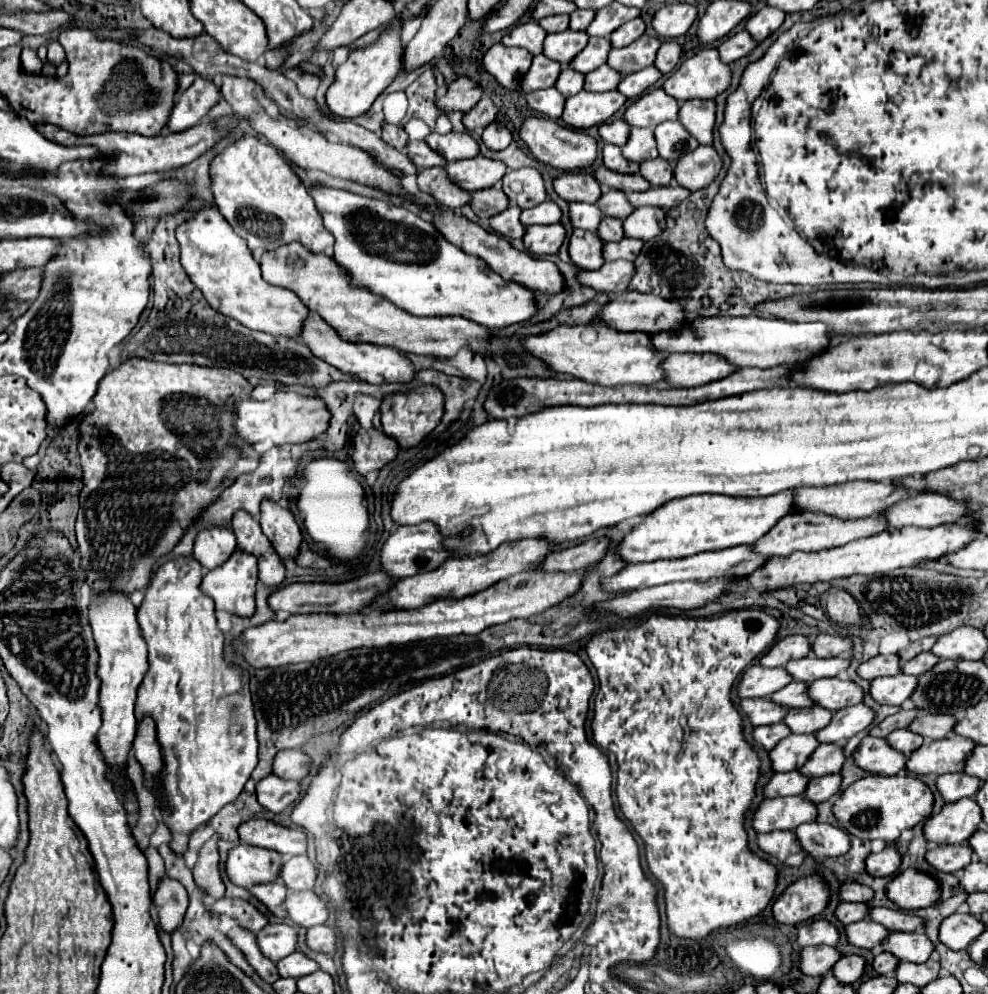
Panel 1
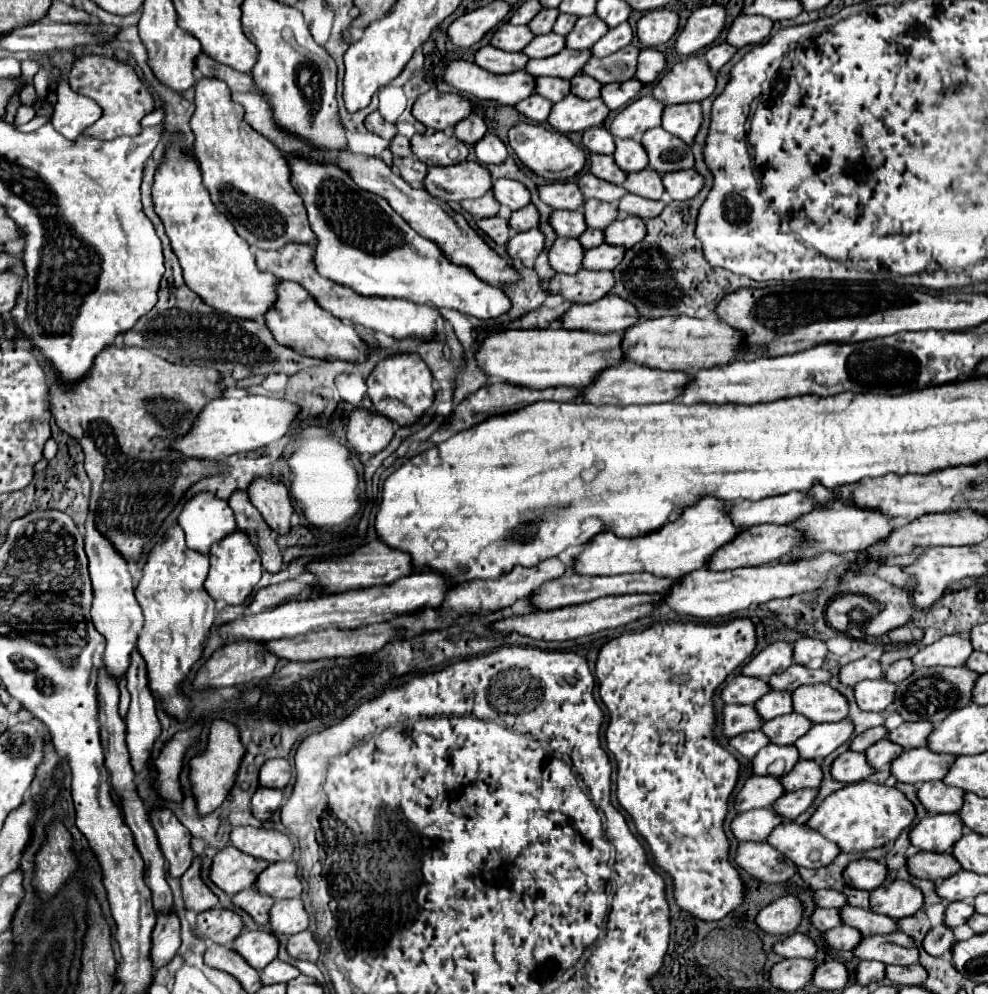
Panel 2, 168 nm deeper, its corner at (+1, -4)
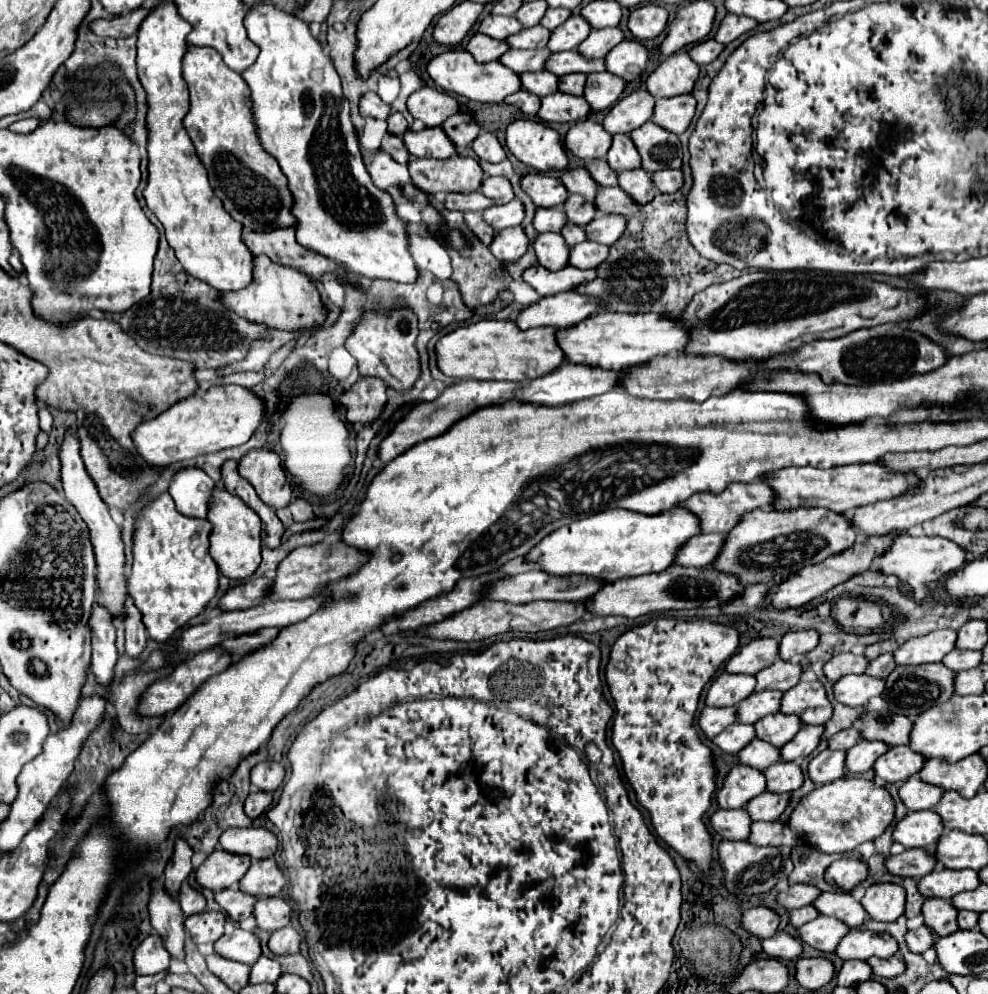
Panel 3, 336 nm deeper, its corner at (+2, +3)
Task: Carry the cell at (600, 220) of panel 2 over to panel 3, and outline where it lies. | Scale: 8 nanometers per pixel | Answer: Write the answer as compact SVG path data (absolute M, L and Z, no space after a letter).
M570 195L564 201L562 209L566 213L566 219L580 227L586 227L594 219L594 213L596 213L596 209L592 209L592 203L588 203L588 201L584 201L584 197L576 197L576 195Z

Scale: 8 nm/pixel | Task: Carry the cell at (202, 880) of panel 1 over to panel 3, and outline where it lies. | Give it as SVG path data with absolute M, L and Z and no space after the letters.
M184 887L184 891L178 893L178 903L184 911L184 915L196 915L196 913L202 913L204 907L206 907L206 899L202 897L202 893L190 889L190 887Z

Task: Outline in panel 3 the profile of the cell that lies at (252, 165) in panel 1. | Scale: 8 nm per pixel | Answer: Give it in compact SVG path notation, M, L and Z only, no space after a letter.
M194 45L186 49L182 71L190 89L190 111L184 117L184 127L226 211L240 221L246 231L272 231L294 225L288 181L284 173L280 173L278 161L264 151L256 137L252 115L248 113L248 105L244 105L244 81L240 81L240 75L224 65L216 49Z

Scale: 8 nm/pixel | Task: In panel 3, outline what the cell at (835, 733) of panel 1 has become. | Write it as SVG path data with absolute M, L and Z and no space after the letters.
M808 725L804 731L800 731L788 745L780 747L780 761L802 761L806 755L810 755L820 741L820 729L822 725Z

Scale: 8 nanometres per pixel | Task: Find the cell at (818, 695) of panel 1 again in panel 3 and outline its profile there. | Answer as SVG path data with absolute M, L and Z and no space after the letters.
M802 681L782 695L780 713L798 715L800 721L810 725L824 725L824 721L832 717L832 703L820 681Z

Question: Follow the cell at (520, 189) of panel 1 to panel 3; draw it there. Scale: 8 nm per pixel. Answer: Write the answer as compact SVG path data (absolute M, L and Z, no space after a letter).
M488 177L488 179L484 179L480 191L488 199L492 199L496 205L504 205L504 203L508 203L508 201L514 199L510 181L504 179L504 177Z

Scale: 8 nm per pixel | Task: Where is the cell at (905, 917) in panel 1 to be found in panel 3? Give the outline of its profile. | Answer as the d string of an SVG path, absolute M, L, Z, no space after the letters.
M820 893L812 905L816 907L816 911L820 915L830 915L830 917L836 917L840 919L842 923L846 923L848 927L858 927L864 923L866 919L866 911L864 907L848 893Z

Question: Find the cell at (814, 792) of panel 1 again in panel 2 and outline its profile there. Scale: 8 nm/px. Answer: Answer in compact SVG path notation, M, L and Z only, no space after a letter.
M803 788L797 792L787 792L785 796L781 796L781 800L777 800L773 808L787 820L795 820L799 814L803 814L813 804L817 794L819 794L819 788Z

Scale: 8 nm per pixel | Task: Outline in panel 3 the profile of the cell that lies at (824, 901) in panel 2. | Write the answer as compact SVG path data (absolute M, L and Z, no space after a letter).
M792 885L792 887L786 887L784 891L780 891L776 895L776 901L786 911L792 911L792 909L810 905L812 899L816 899L818 895L820 895L820 891L814 885Z

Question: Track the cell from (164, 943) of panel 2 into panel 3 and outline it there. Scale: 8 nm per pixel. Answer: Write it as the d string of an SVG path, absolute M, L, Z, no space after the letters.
M146 937L134 951L134 973L136 975L154 975L166 971L170 963L170 953L164 949L160 937Z

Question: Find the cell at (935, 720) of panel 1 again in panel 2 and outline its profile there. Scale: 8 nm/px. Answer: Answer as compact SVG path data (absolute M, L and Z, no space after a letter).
M925 720L903 722L899 728L891 730L887 738L895 744L901 744L903 748L919 748L919 746L927 746L927 738L931 736L933 730L935 726Z

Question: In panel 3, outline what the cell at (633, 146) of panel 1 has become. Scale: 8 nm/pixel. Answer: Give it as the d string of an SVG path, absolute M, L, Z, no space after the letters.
M614 135L606 161L616 173L640 167L640 155L636 153L636 147L632 145L632 139L628 135Z

